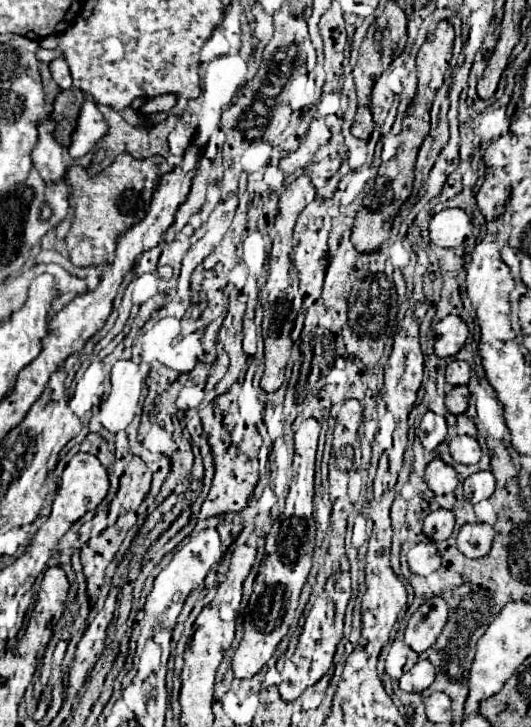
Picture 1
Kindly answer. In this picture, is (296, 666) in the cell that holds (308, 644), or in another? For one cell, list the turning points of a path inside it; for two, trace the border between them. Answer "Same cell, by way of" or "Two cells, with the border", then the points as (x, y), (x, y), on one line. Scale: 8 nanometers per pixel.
Same cell, by way of (296, 659)

